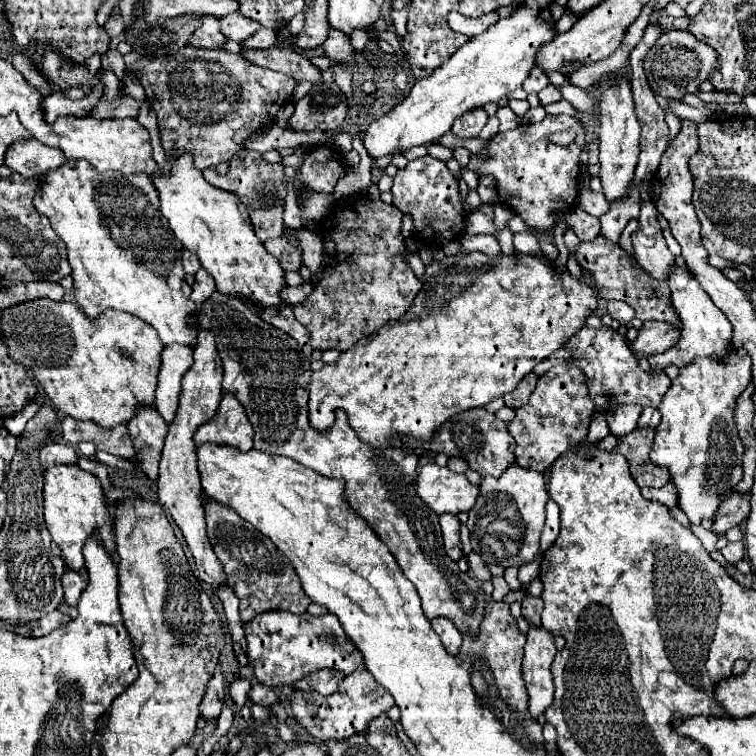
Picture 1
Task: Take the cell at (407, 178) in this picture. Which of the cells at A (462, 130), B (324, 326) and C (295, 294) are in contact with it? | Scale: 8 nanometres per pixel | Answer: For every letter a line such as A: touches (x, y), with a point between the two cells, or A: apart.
A: apart
B: touches (398, 208)
C: apart

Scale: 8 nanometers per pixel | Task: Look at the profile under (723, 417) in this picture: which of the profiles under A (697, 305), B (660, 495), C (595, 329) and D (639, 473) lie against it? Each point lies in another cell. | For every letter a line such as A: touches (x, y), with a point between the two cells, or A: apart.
A: touches (708, 358)
B: touches (674, 492)
C: touches (664, 394)
D: touches (653, 462)

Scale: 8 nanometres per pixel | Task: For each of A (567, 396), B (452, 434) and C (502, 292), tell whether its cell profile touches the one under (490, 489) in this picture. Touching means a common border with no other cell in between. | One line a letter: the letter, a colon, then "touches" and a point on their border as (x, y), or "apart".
A: touches (529, 468)
B: touches (501, 474)
C: apart

